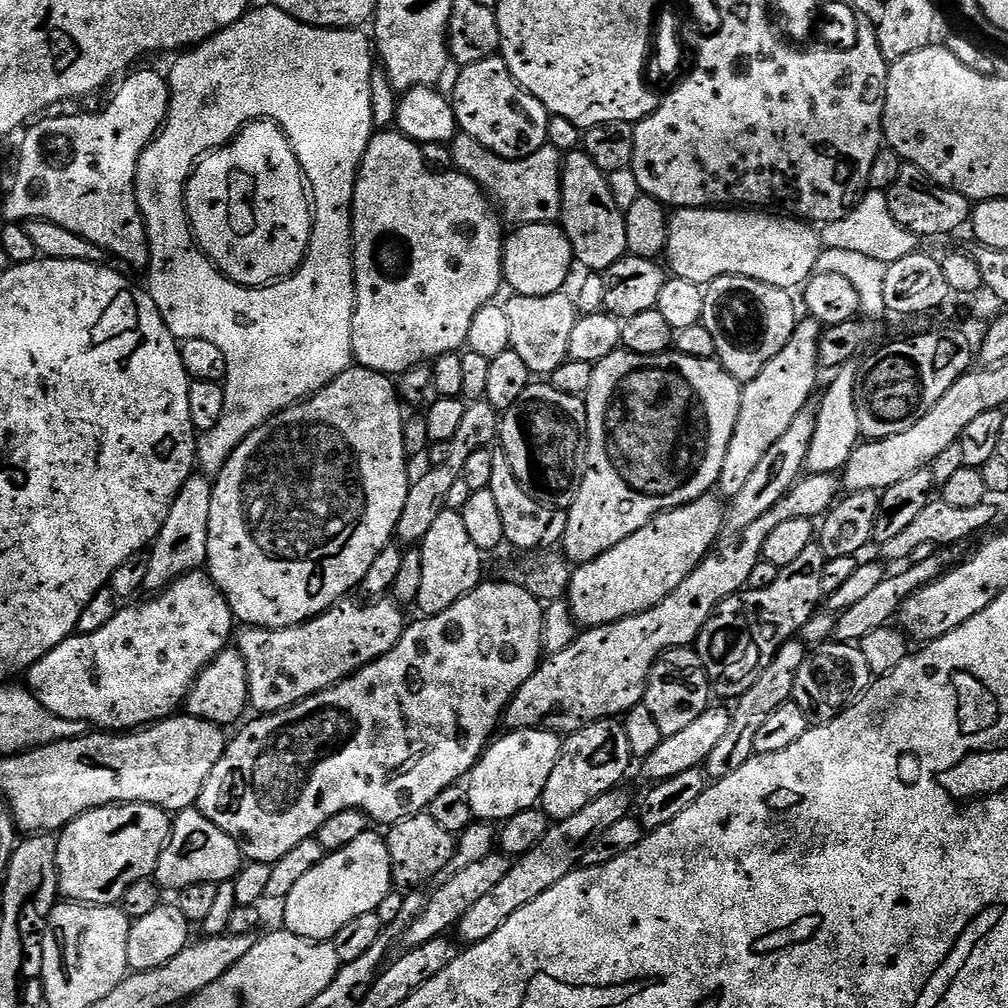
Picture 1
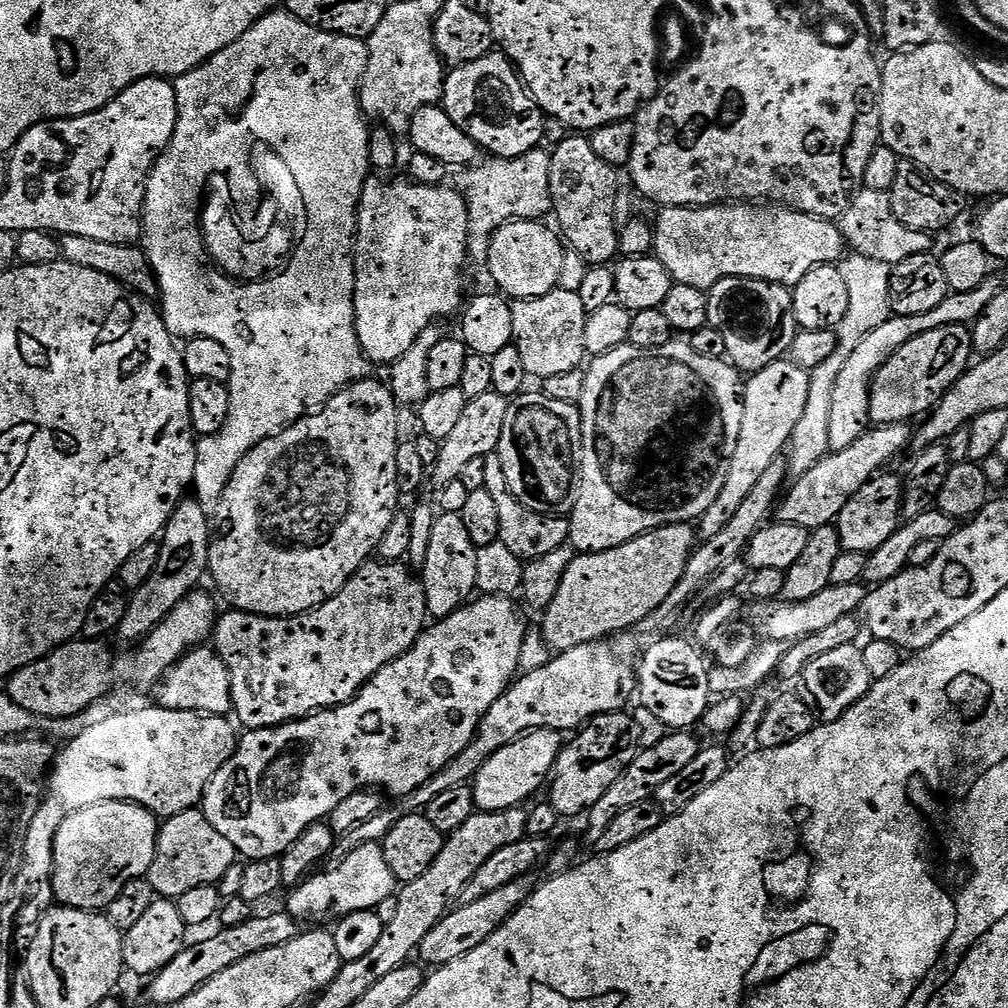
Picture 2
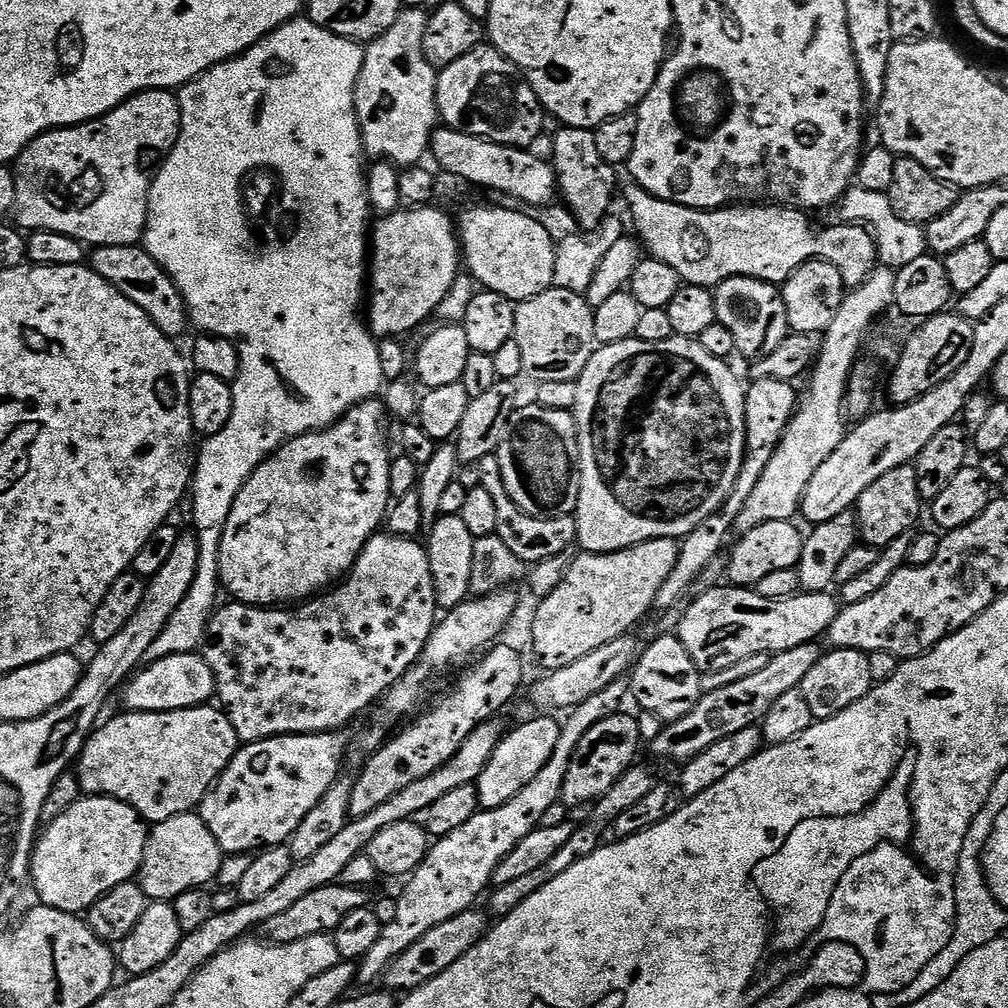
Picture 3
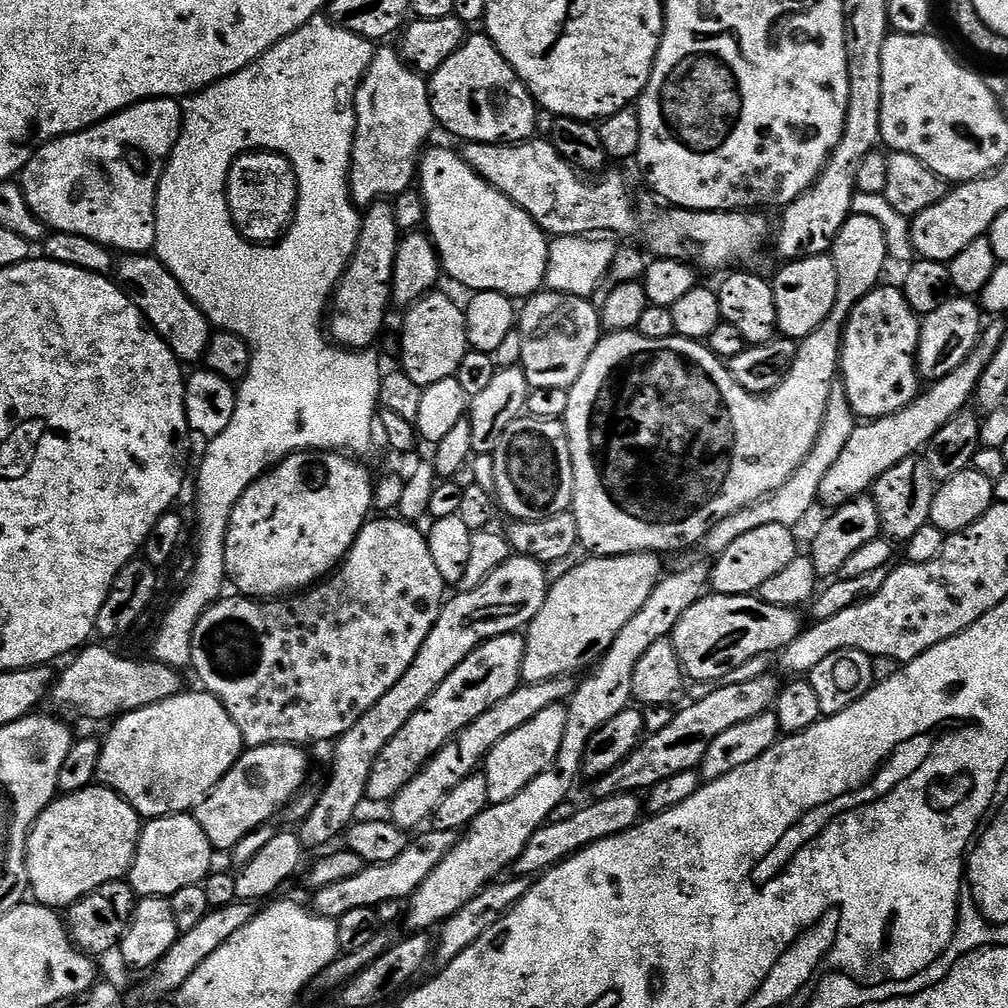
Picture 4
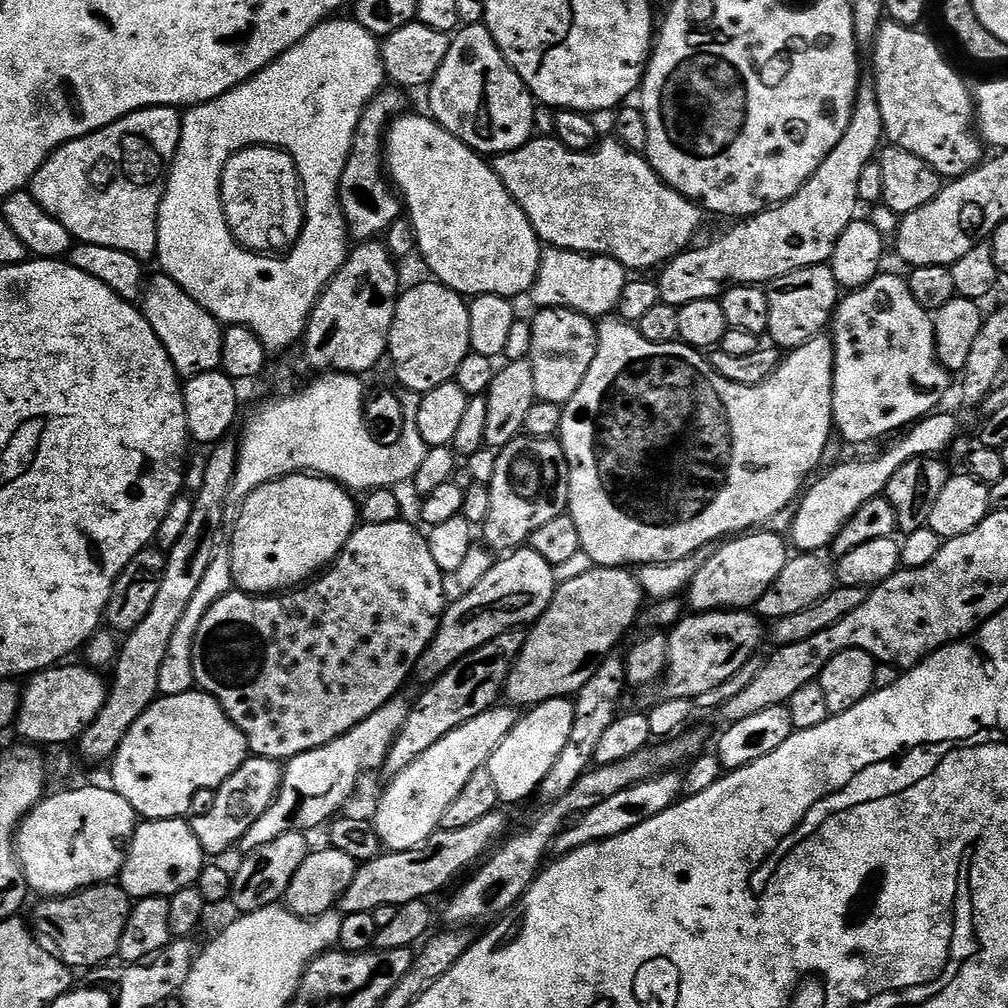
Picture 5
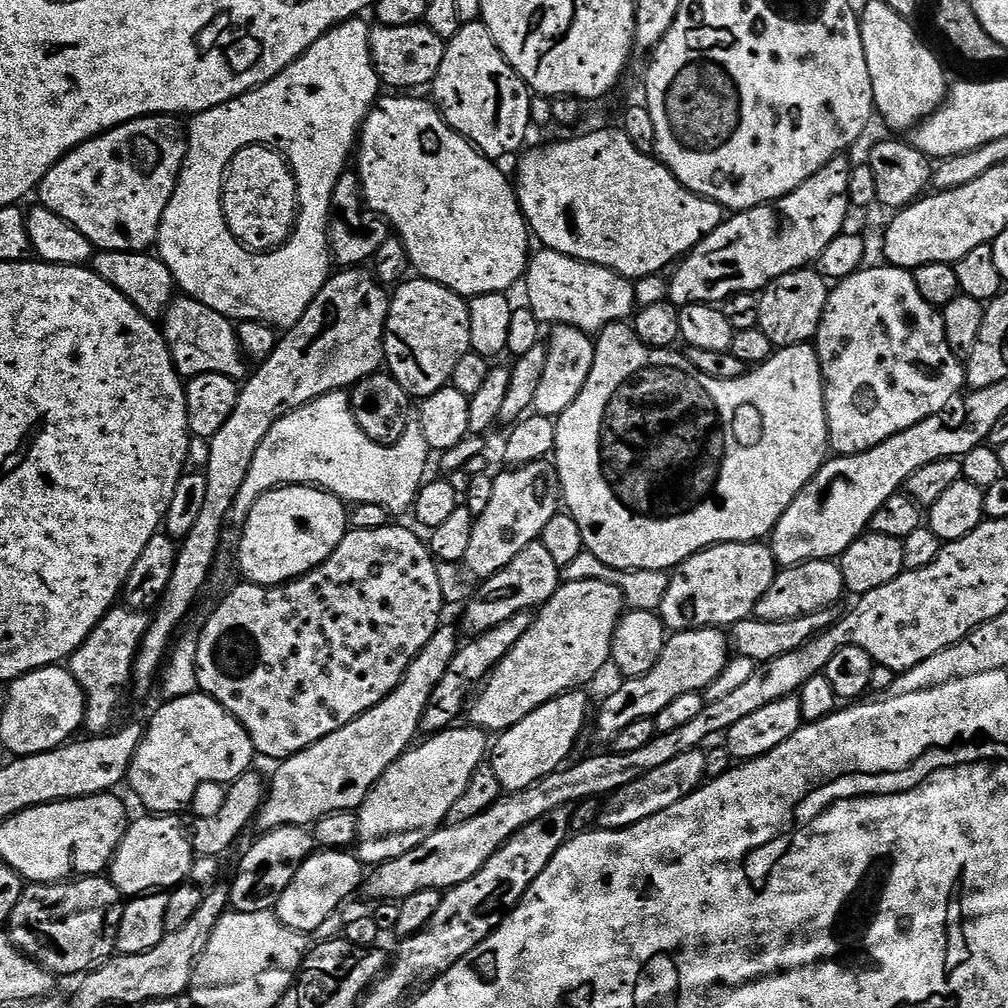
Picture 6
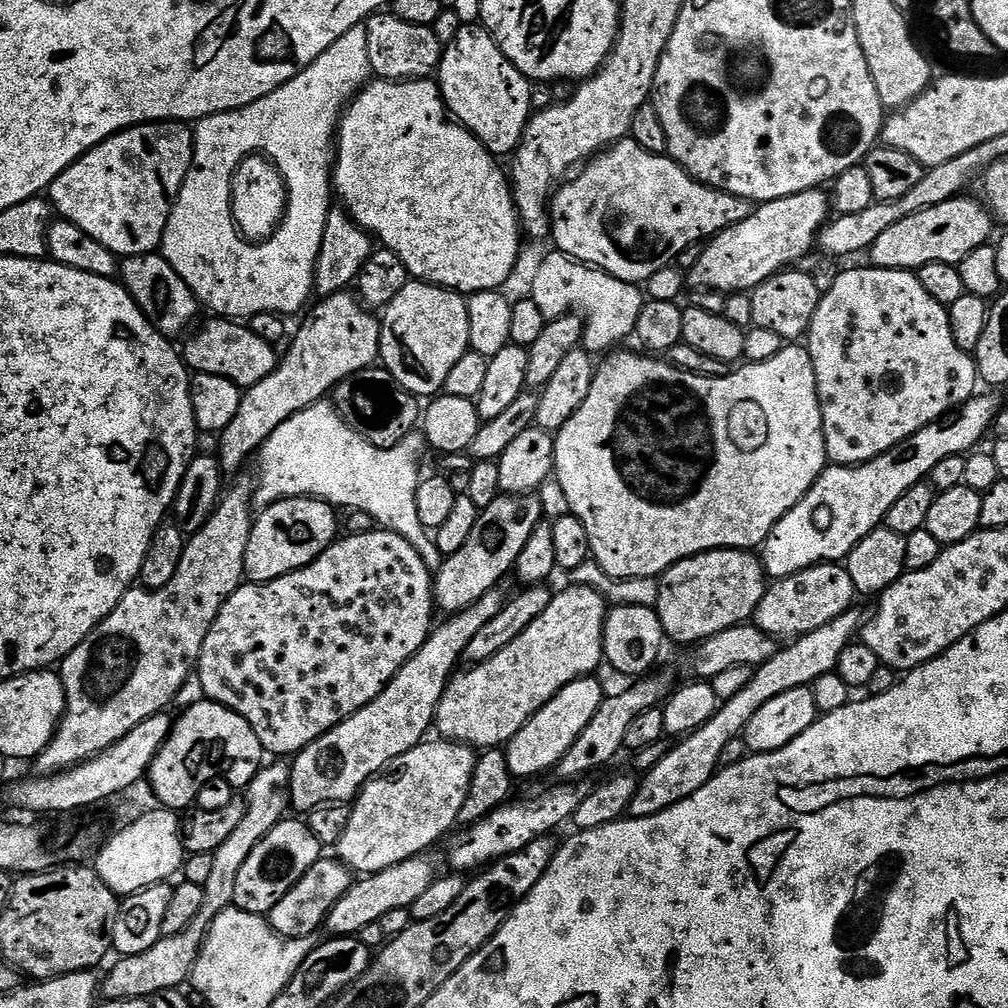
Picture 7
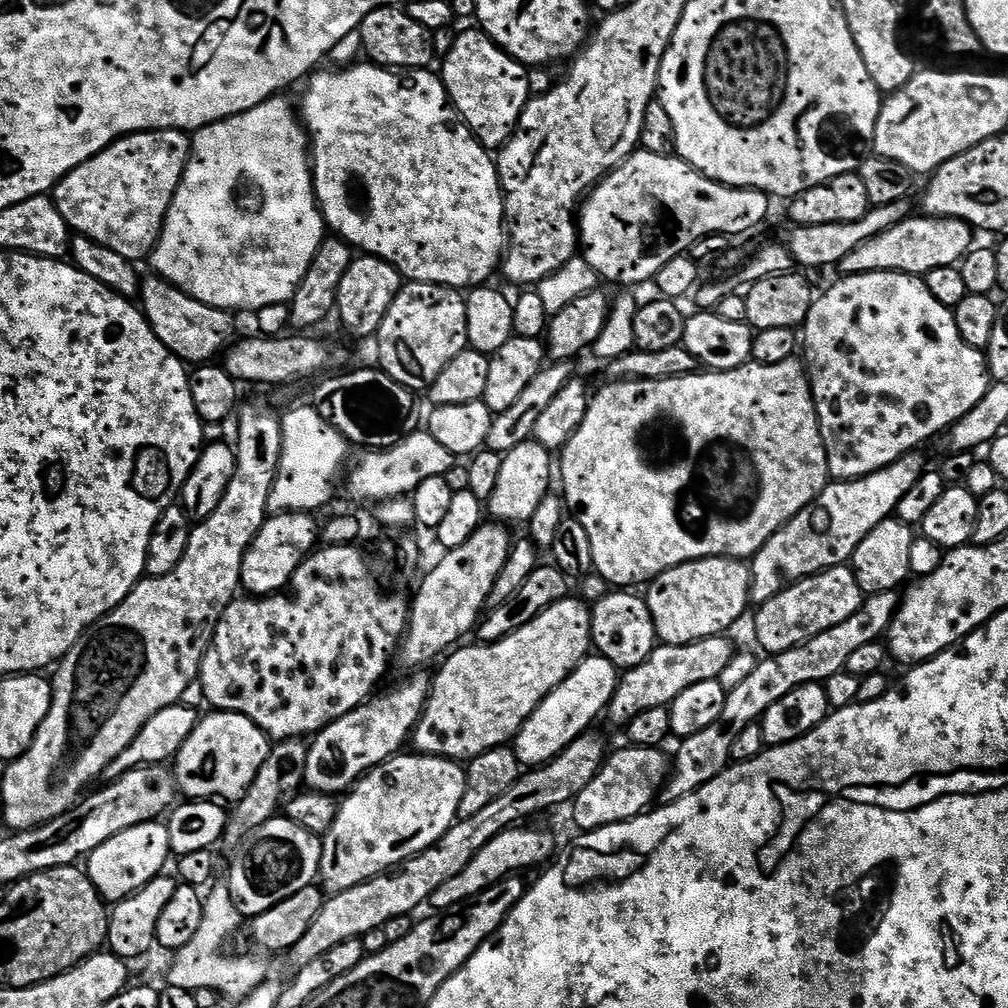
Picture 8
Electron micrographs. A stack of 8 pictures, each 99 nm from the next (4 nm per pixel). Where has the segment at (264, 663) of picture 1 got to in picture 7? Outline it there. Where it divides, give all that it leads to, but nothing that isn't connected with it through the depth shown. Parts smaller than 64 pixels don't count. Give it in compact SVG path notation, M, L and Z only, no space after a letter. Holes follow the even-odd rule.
M387 530L357 532L345 537L345 540L337 539L317 560L296 572L279 576L277 580L272 580L268 584L241 583L236 593L222 606L202 646L198 675L204 687L203 695L246 718L254 734L258 734L258 742L262 742L265 753L272 755L273 752L276 755L273 757L276 758L295 757L297 752L310 746L322 734L326 734L366 705L372 704L374 698L378 698L385 686L394 678L394 674L398 674L400 667L420 649L422 642L426 642L434 627L434 576L431 571L428 573L428 564L420 557L421 549L410 546L410 542L406 542L406 538L402 538L397 532Z

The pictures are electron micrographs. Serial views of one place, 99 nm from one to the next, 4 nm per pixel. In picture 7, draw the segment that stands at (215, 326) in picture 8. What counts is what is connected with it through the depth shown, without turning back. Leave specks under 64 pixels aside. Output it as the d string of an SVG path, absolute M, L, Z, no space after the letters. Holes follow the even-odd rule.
M159 251L123 257L118 264L118 280L152 325L166 337L183 337L183 332L195 322L196 315L202 312L202 305L190 286L182 282L174 266L170 266L168 259Z

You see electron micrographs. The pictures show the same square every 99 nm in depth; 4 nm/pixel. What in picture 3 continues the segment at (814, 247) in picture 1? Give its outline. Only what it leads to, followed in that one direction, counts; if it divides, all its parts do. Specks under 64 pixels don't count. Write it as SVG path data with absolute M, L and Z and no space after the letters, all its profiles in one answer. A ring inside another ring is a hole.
M628 182L625 188L623 185L622 196L623 192L637 228L635 231L645 249L653 259L664 261L678 271L683 283L715 288L730 277L750 276L766 281L768 284L780 286L788 280L798 266L808 260L821 258L838 266L838 272L843 278L845 287L851 290L868 280L878 264L876 239L873 233L862 224L836 222L816 235L816 230L807 217L809 215L801 209L761 204L726 206L711 210L695 209L666 202L664 199L650 195L645 188L635 182Z

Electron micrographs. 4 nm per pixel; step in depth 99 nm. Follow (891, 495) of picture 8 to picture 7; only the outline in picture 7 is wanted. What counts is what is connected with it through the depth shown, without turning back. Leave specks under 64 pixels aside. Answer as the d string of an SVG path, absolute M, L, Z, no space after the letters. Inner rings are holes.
M977 394L972 399L967 400L966 403L960 405L959 408L948 413L947 416L940 417L932 424L928 424L922 430L918 430L910 438L906 438L898 446L894 446L890 450L886 450L882 454L878 454L878 458L868 460L864 464L837 464L835 466L825 467L824 473L814 482L814 486L805 494L803 498L793 508L788 511L784 517L772 527L770 534L764 539L762 547L759 549L758 555L762 563L764 563L764 571L772 580L781 580L786 578L790 574L798 574L802 570L807 568L813 568L815 564L826 564L829 562L843 561L854 550L854 546L862 538L866 538L866 534L870 534L874 529L881 527L882 521L887 517L890 506L894 506L894 502L898 502L898 498L902 498L902 494L906 494L906 490L910 490L910 486L915 484L923 484L929 479L934 470L934 466L938 466L938 462L942 462L942 458L950 458L951 456L964 456L971 453L973 449L977 447L976 444L983 438L987 432L993 431L996 415L1000 412L1002 407L1002 401L996 396L983 396L983 394Z

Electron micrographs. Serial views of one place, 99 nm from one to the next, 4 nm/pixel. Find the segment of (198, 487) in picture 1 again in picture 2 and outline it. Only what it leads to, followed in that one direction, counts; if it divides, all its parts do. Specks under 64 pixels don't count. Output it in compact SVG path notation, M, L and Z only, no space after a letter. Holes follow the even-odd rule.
M185 498L170 514L168 524L159 537L160 553L158 566L154 566L154 574L150 574L150 582L146 586L138 586L128 597L126 618L122 618L122 626L118 636L124 640L139 642L145 640L151 632L197 587L200 579L205 579L208 572L208 542L210 539L210 512L194 498Z

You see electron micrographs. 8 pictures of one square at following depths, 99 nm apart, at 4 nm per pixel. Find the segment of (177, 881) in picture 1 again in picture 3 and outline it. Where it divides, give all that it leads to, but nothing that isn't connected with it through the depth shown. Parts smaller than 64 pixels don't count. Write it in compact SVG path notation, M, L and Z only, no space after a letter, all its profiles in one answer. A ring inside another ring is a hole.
M195 811L183 812L166 822L155 825L149 831L148 845L144 851L144 860L140 863L138 883L149 901L171 902L176 899L178 894L182 894L186 890L204 888L208 886L208 883L211 885L216 879L221 861L222 853L218 842L214 838L214 834L210 834L210 830L203 818Z

